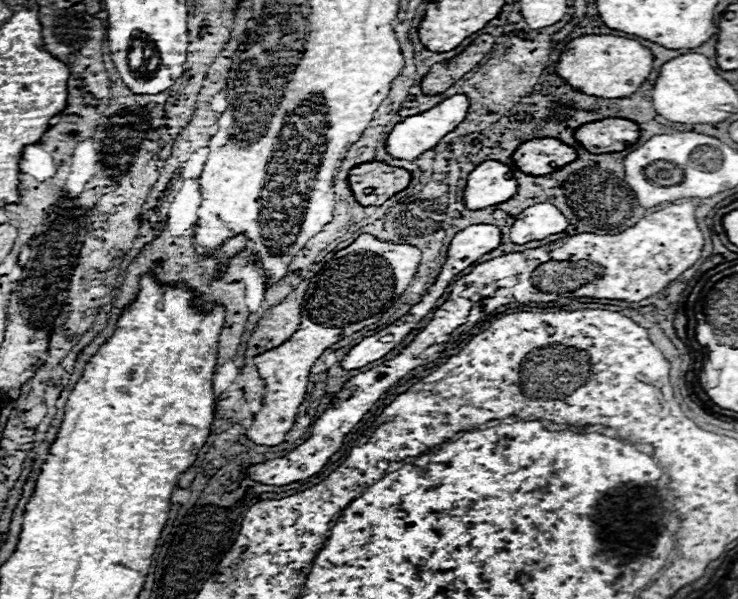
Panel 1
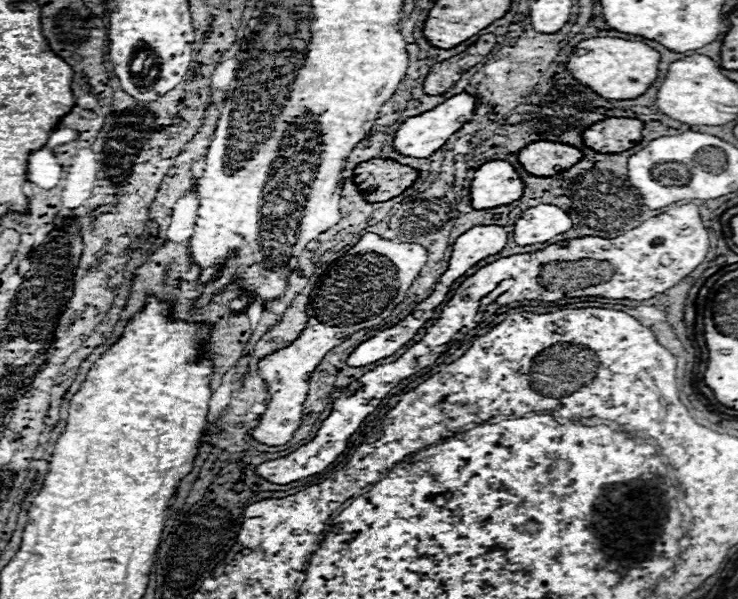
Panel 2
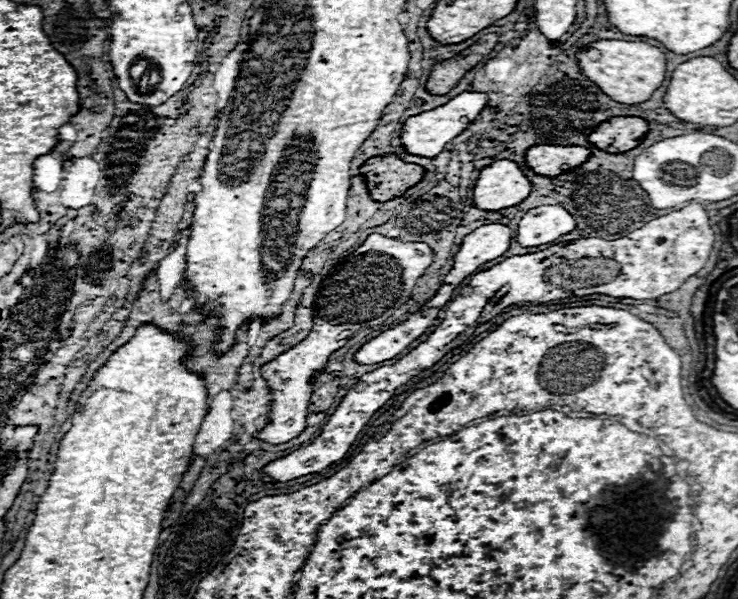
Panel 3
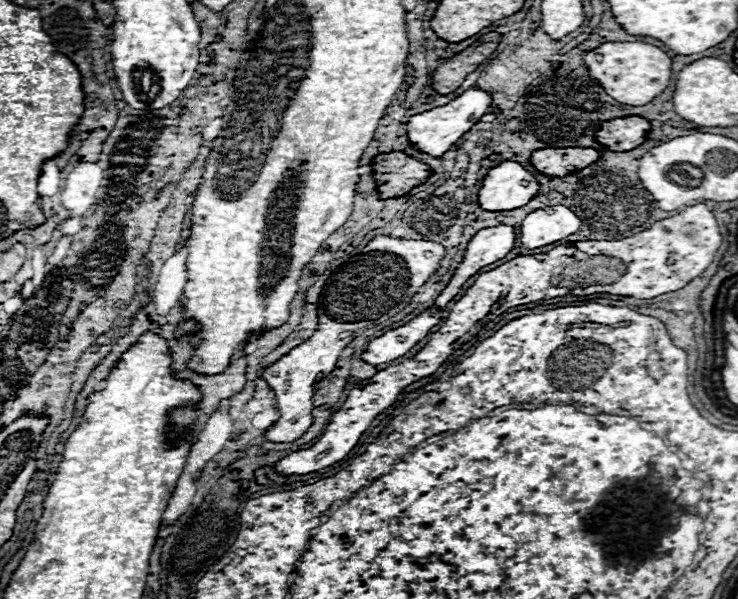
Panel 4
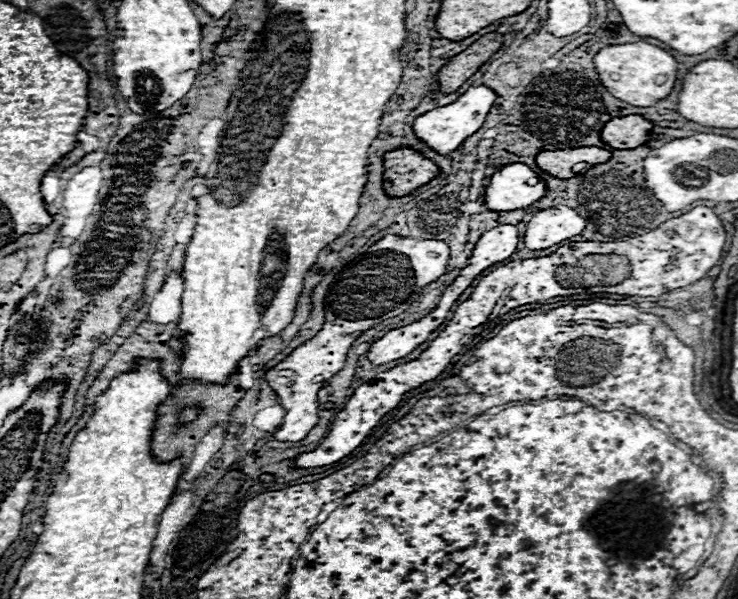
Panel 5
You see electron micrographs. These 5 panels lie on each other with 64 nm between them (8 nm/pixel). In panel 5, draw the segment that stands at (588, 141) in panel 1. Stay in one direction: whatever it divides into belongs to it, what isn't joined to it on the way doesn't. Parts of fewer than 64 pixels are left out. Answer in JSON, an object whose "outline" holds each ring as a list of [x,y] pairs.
{"outline":[[[642,116],[612,118],[610,122],[606,122],[600,138],[612,150],[626,150],[646,144],[650,140],[650,132],[652,132],[652,122],[644,120]]]}

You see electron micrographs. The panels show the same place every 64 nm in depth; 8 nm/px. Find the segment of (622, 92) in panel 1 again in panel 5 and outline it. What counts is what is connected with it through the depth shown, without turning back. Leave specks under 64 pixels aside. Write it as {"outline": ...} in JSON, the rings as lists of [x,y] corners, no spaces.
{"outline":[[[646,42],[604,46],[594,56],[594,68],[614,98],[640,108],[666,98],[676,82],[676,60],[666,50]]]}

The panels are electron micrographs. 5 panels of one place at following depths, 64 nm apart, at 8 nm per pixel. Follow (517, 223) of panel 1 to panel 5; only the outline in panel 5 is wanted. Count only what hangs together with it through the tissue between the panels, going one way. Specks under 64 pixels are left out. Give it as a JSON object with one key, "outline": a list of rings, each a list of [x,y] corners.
{"outline":[[[568,206],[546,208],[542,212],[536,212],[526,224],[524,246],[530,250],[544,250],[580,234],[584,226],[584,218]]]}

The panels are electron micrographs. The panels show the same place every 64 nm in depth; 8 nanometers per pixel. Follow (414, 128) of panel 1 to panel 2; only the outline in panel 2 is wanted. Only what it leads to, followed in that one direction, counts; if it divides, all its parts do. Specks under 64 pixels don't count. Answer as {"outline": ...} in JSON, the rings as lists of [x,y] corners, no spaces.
{"outline":[[[462,92],[462,94],[456,94],[452,98],[448,98],[446,102],[438,104],[436,108],[424,112],[424,114],[418,114],[418,116],[410,116],[408,120],[404,120],[400,124],[400,128],[396,130],[396,136],[394,136],[394,150],[400,152],[402,156],[410,156],[410,158],[426,158],[430,156],[434,150],[438,150],[456,130],[462,128],[464,122],[468,122],[474,114],[474,104],[476,104],[476,98]]]}

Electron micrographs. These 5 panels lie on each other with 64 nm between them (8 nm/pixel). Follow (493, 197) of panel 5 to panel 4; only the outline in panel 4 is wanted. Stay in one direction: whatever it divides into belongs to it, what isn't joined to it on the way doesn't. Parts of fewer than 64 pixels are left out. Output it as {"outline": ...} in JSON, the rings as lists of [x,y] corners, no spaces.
{"outline":[[[504,160],[490,168],[478,190],[478,204],[488,212],[522,208],[538,194],[538,182],[518,162]]]}

